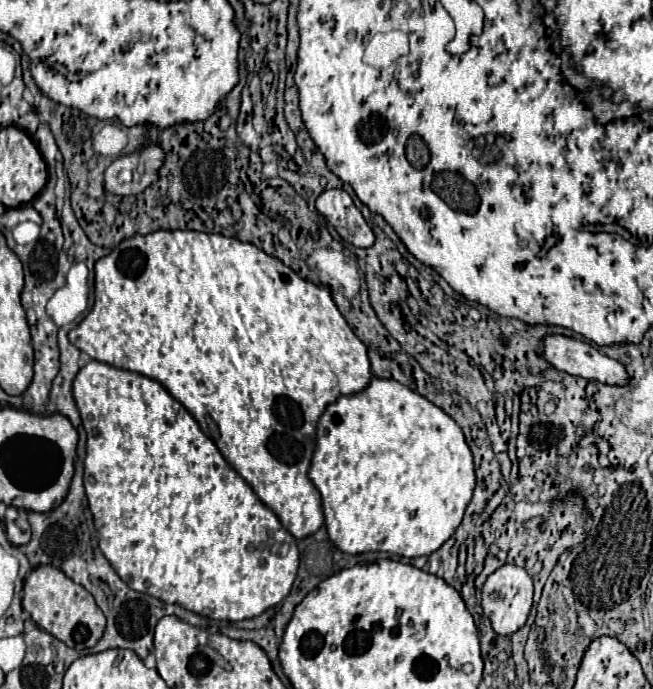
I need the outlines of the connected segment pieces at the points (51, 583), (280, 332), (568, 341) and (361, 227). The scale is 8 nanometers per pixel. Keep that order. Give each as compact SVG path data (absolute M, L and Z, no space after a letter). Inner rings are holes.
M40 566L30 572L30 576L24 582L22 608L30 612L32 620L42 630L46 630L48 634L52 634L54 638L58 638L60 642L64 642L74 650L94 648L104 634L106 618L102 610L96 606L92 594L86 592L80 584L72 582L68 576L64 576L64 572L52 566Z
M158 230L148 236L136 234L128 240L122 240L108 256L100 258L94 270L96 270L94 306L90 314L74 330L68 332L70 342L82 352L86 352L92 360L98 360L122 370L138 372L160 382L196 418L202 432L218 446L226 462L252 486L256 496L278 516L282 526L296 540L302 540L314 534L324 524L320 492L308 478L312 454L316 448L316 422L332 402L336 402L340 396L362 392L372 380L368 350L364 342L350 330L344 316L338 312L332 300L330 286L302 280L294 270L284 266L280 260L268 256L254 244L244 244L236 238L226 238L220 234L204 234L204 232L192 232L192 230L174 230L174 232Z
M546 336L544 338L544 358L556 370L562 370L572 376L586 378L586 380L596 380L596 382L610 384L610 386L626 386L630 382L626 368L618 360L612 360L612 358L600 354L594 346L590 346L582 340L574 340L574 338L566 338L566 336Z
M324 190L316 200L316 210L336 228L342 240L358 248L374 244L374 232L344 190Z

